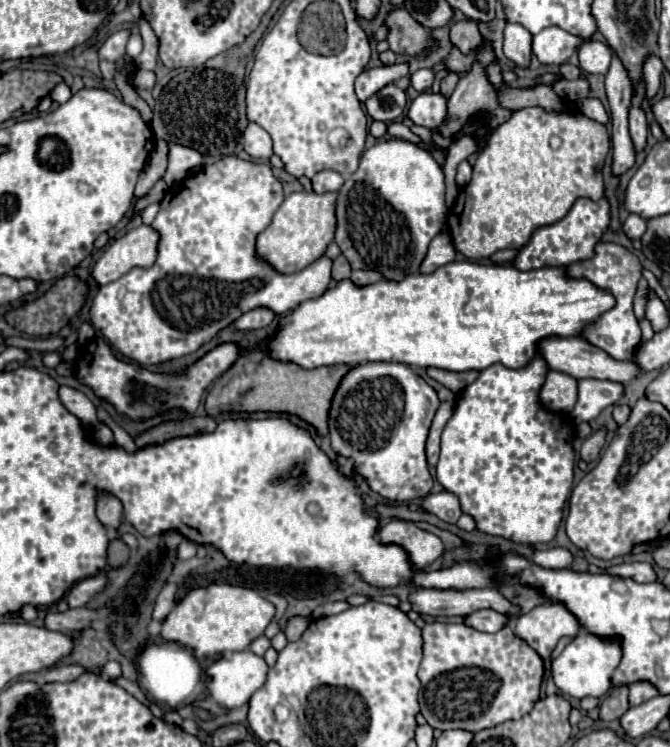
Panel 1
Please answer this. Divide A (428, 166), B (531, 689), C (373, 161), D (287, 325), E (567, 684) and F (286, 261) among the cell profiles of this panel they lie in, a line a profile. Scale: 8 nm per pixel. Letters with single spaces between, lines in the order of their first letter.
A C
B
D
E
F

